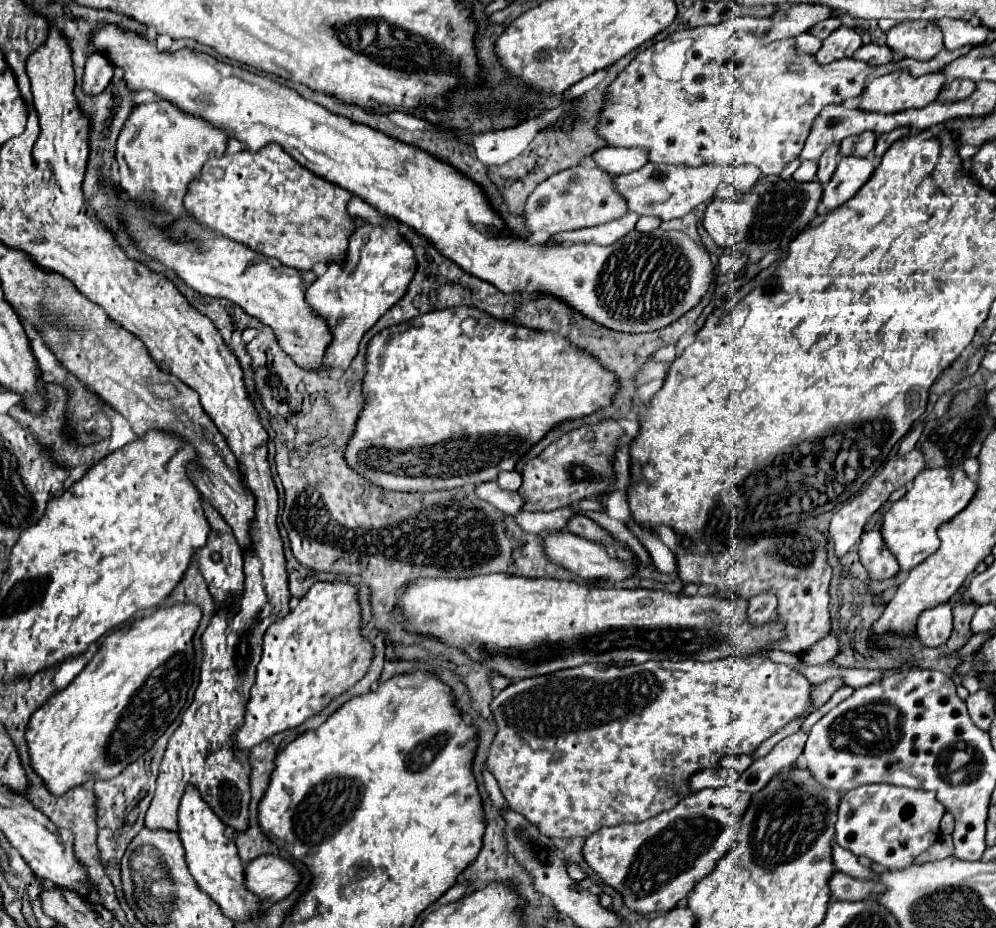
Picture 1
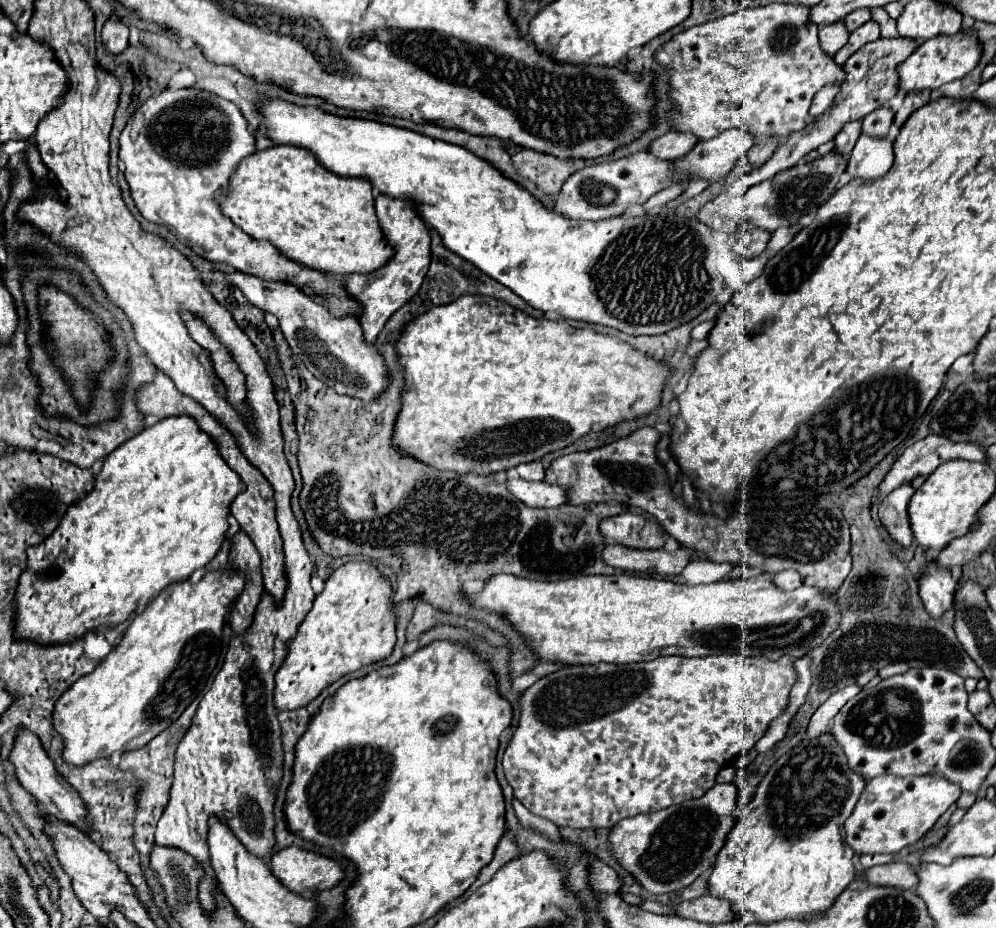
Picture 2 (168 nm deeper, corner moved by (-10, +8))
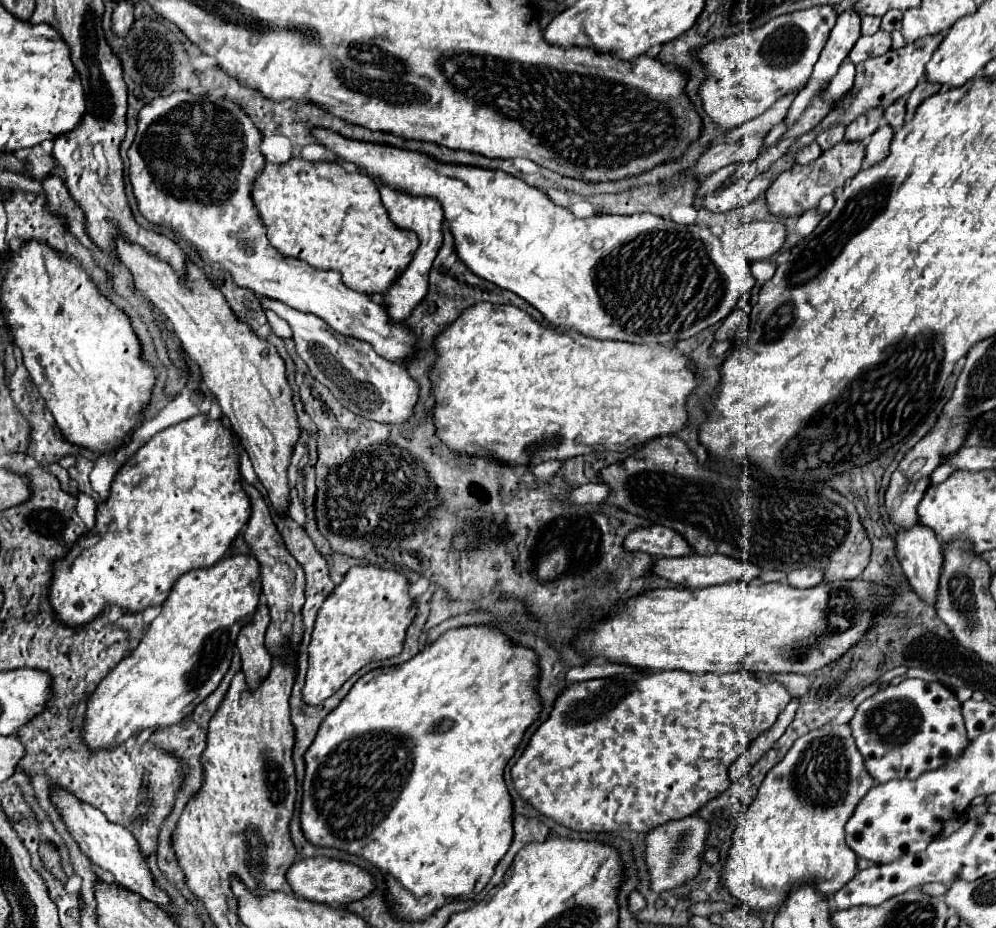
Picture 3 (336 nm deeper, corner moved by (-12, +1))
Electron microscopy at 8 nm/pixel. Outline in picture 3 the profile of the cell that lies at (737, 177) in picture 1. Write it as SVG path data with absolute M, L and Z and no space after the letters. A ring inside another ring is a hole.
M847 9L845 13L839 15L837 25L833 27L833 31L829 35L829 41L825 43L821 57L815 63L815 71L813 71L811 79L807 81L805 89L795 97L795 101L787 113L787 125L789 127L795 121L795 117L799 117L803 113L803 109L807 107L811 97L815 97L819 93L821 85L825 81L833 79L839 65L849 55L849 51L853 49L853 45L859 37L861 37L861 15L855 9Z

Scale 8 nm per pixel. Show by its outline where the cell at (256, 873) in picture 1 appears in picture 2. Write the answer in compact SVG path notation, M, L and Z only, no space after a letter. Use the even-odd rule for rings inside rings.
M297 846L275 852L269 868L287 890L299 896L311 896L317 890L327 890L345 876L343 868L335 860Z

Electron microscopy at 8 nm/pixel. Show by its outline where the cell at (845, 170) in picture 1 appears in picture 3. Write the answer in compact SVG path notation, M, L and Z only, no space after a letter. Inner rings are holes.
M883 123L867 141L867 149L865 149L865 167L875 165L879 161L883 161L889 155L889 145L893 139L893 129L891 125Z

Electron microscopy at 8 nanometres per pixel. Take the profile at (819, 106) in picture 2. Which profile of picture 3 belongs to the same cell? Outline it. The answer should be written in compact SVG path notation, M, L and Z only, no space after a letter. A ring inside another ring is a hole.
M845 59L841 63L837 75L831 79L829 87L821 93L821 97L827 101L837 101L839 97L843 97L853 87L853 77L855 77L855 65L849 59Z

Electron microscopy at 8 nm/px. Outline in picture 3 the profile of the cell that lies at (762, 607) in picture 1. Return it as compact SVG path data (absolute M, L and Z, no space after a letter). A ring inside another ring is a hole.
M805 567L805 569L797 569L793 573L787 575L787 583L799 589L807 589L807 587L815 587L823 581L823 571L821 569L813 569L813 567Z

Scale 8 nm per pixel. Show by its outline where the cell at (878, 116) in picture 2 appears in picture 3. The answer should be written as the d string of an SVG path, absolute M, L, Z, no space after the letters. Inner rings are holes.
M905 97L891 103L891 107L885 109L885 121L891 123L891 127L897 131L905 123Z

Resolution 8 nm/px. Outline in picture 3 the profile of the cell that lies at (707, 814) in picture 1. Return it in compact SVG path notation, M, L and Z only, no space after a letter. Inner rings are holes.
M697 815L665 823L663 827L651 829L647 833L647 849L645 849L645 861L651 875L651 889L661 893L673 887L679 887L687 879L695 877L699 873L699 861L705 853L705 837L709 833L709 823L703 821Z

